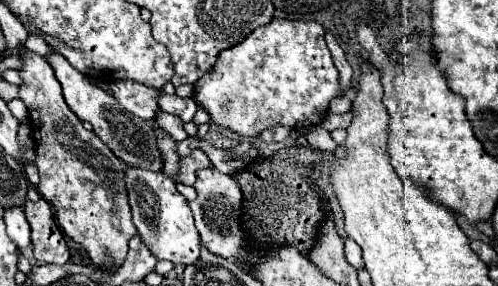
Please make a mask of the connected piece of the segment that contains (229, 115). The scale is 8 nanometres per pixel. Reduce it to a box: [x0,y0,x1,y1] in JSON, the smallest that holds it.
[194,20,340,136]

